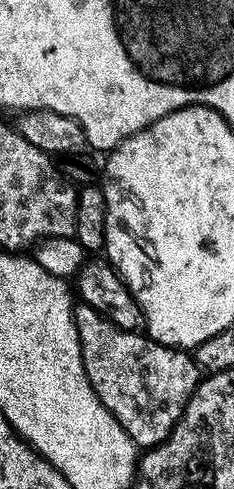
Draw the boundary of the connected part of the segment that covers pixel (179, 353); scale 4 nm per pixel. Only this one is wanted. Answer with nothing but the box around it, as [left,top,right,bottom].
[74,307,202,449]

